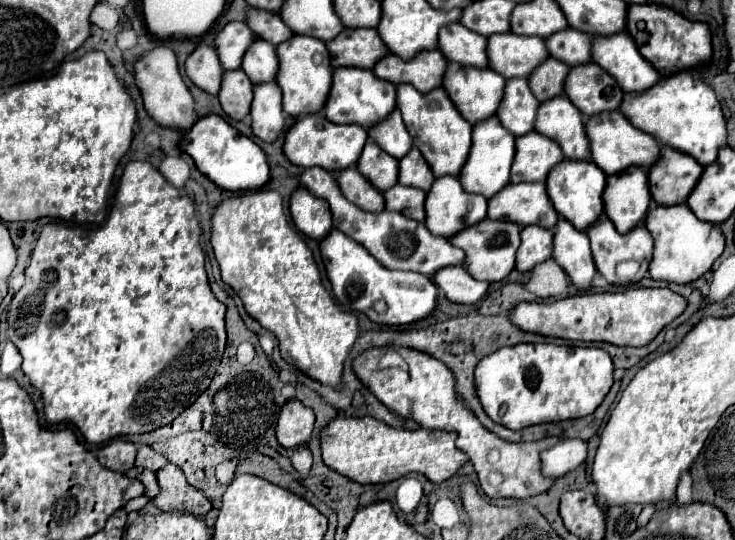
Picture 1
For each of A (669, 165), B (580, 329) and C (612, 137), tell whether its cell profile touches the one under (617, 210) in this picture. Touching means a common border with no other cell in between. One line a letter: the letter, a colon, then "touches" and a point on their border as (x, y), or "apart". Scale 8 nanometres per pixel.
A: touches (648, 187)
B: apart
C: touches (627, 168)

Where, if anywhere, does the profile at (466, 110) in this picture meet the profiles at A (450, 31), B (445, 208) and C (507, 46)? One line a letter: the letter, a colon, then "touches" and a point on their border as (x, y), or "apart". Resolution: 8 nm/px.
A: touches (467, 65)
B: apart
C: touches (497, 72)

